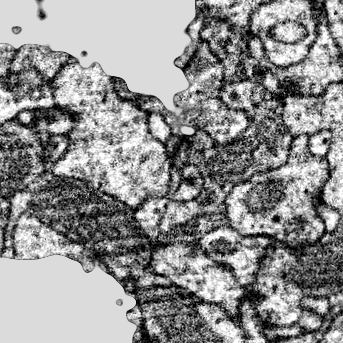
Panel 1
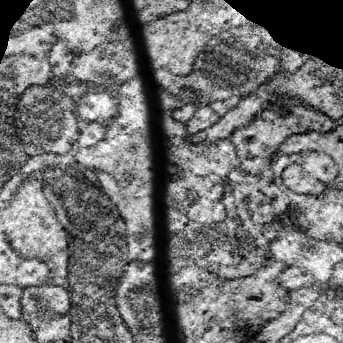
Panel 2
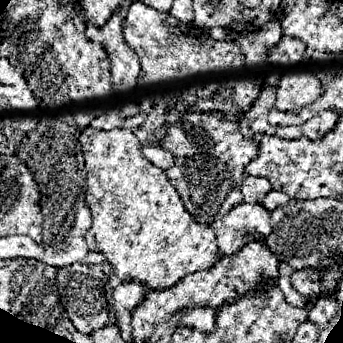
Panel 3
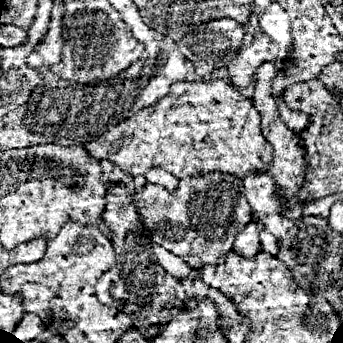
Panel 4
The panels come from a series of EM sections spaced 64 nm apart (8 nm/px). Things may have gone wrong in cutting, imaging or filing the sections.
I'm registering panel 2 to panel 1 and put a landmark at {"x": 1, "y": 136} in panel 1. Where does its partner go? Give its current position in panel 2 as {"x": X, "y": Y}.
{"x": 47, "y": 97}

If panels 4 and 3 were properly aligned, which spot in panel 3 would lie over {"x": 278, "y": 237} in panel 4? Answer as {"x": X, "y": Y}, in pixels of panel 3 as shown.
{"x": 272, "y": 211}

